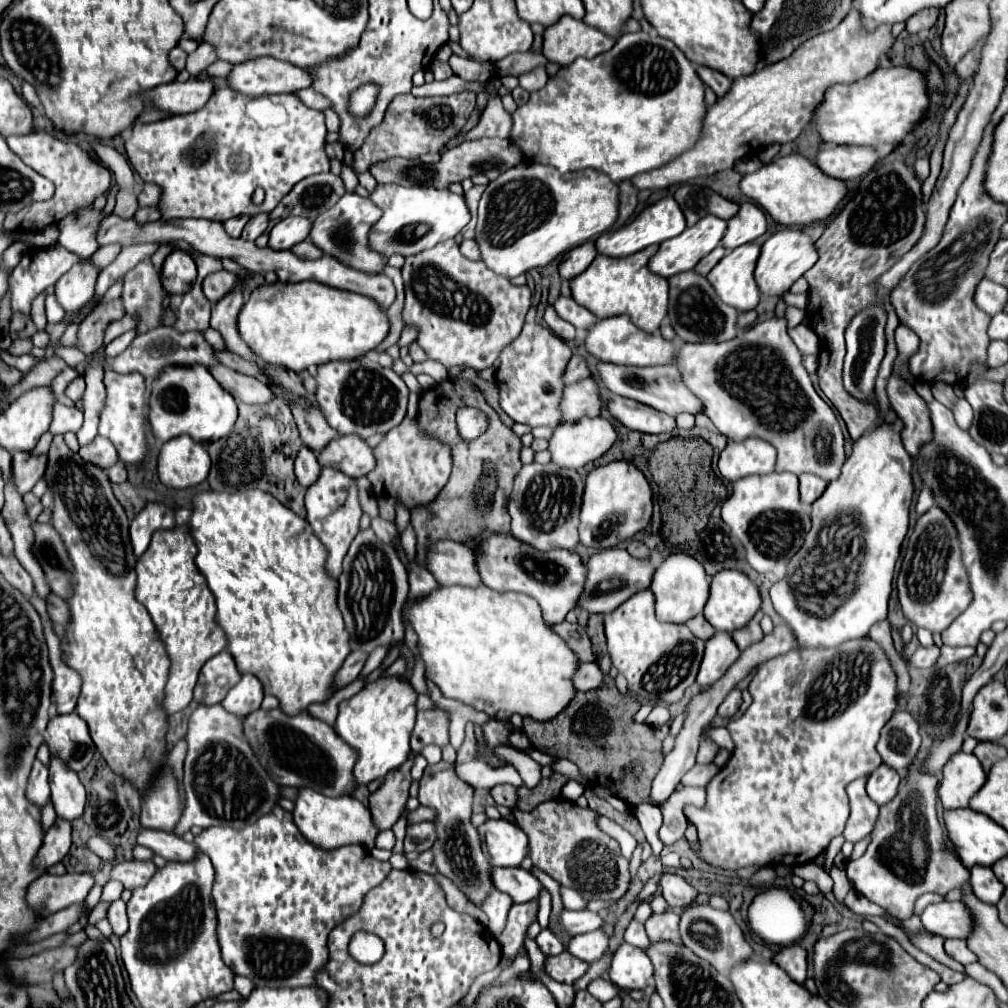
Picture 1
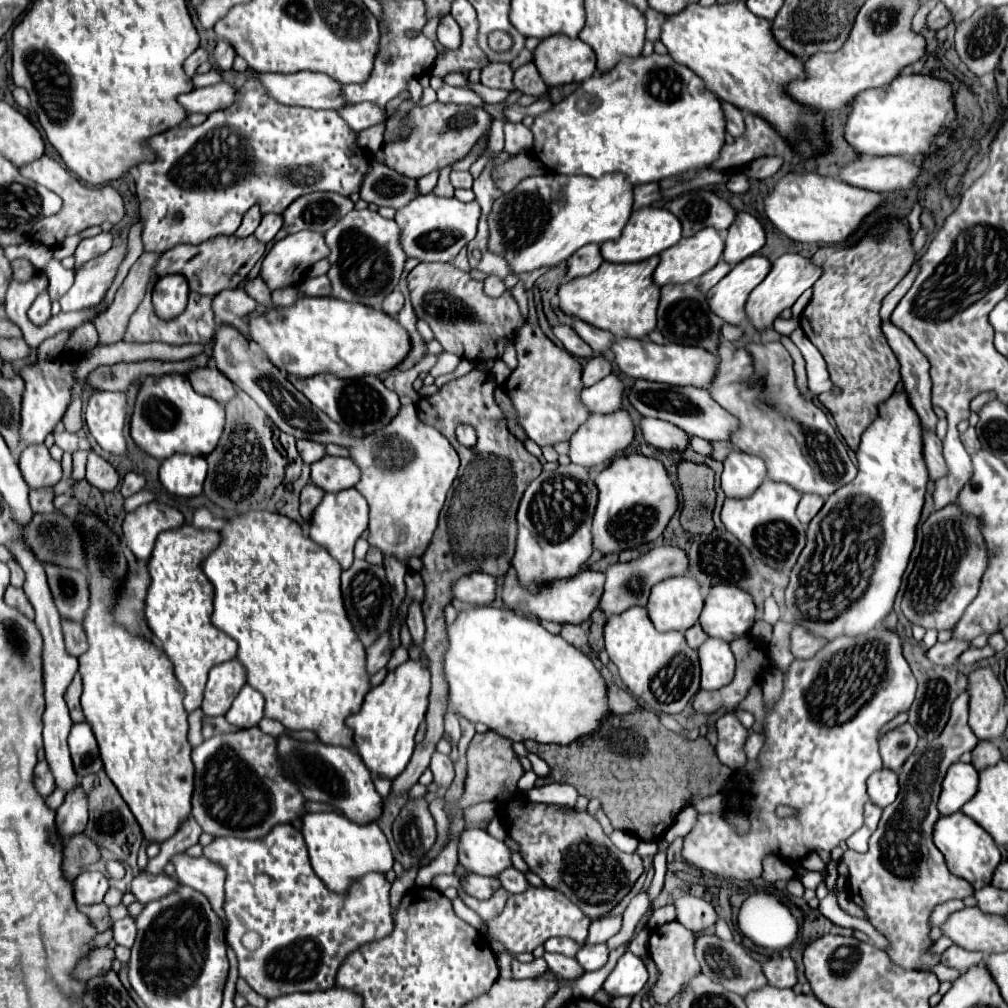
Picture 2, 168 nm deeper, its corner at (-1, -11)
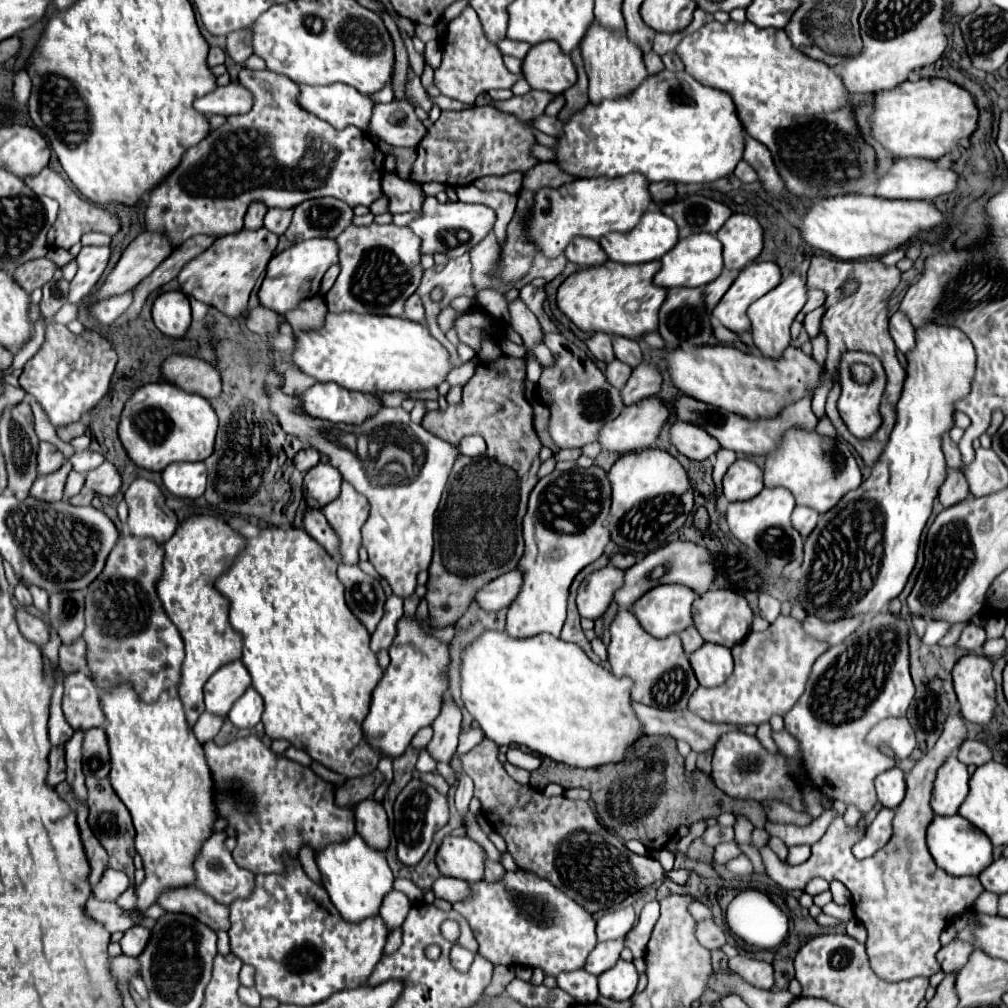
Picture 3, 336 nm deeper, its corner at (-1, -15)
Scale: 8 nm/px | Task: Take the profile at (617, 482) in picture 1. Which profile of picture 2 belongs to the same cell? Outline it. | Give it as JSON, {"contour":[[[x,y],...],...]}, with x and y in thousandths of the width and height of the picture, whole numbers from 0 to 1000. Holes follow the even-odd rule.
{"contour":[[[636,450],[612,452],[592,474],[594,496],[588,512],[588,544],[598,550],[614,550],[622,544],[634,544],[654,534],[672,506],[672,490],[662,466],[650,454]]]}

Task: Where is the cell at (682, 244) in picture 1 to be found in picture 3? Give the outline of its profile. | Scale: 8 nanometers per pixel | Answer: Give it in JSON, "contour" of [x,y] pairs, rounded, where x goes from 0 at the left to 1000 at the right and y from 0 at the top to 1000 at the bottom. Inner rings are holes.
{"contour":[[[691,232],[676,236],[668,248],[664,248],[656,256],[656,268],[650,272],[650,282],[658,286],[670,286],[670,284],[699,284],[707,280],[715,268],[717,268],[717,256],[715,256],[715,240],[711,234],[703,232]]]}

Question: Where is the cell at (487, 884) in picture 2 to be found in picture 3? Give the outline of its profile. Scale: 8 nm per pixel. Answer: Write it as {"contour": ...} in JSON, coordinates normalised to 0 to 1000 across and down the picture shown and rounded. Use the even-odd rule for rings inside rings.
{"contour":[[[436,869],[432,875],[430,875],[430,887],[432,891],[439,891],[443,895],[453,895],[453,893],[459,893],[461,889],[465,889],[465,877],[459,875],[459,873],[453,873],[453,871],[443,871],[443,869]]]}

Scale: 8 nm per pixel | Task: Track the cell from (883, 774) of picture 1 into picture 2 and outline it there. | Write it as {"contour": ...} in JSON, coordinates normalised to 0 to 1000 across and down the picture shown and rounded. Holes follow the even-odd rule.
{"contour":[[[880,762],[868,766],[860,774],[860,786],[862,786],[864,796],[874,800],[874,802],[886,798],[888,792],[890,792],[890,786],[892,786],[890,768],[888,766],[880,766]]]}

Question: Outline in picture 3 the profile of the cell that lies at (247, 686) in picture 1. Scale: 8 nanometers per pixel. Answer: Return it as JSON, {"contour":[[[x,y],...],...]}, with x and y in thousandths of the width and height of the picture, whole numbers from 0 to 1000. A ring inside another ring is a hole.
{"contour":[[[247,681],[243,688],[231,698],[227,714],[235,722],[251,722],[253,718],[259,716],[259,708],[261,708],[261,692],[251,681]]]}

